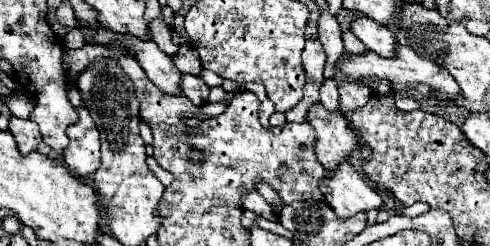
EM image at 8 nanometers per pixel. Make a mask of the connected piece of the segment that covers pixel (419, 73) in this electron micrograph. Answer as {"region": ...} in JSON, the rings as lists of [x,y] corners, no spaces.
{"region":[[[397,45],[397,57],[393,59],[383,59],[375,53],[367,53],[367,55],[347,55],[347,59],[343,63],[339,63],[339,69],[343,75],[351,77],[351,79],[387,79],[393,83],[393,89],[397,91],[397,107],[401,107],[403,111],[415,111],[421,107],[433,107],[433,105],[441,105],[443,101],[455,101],[459,97],[459,87],[455,83],[455,79],[451,79],[451,75],[447,71],[443,71],[443,67],[439,67],[437,63],[419,57],[413,49],[409,47],[401,47]]]}

